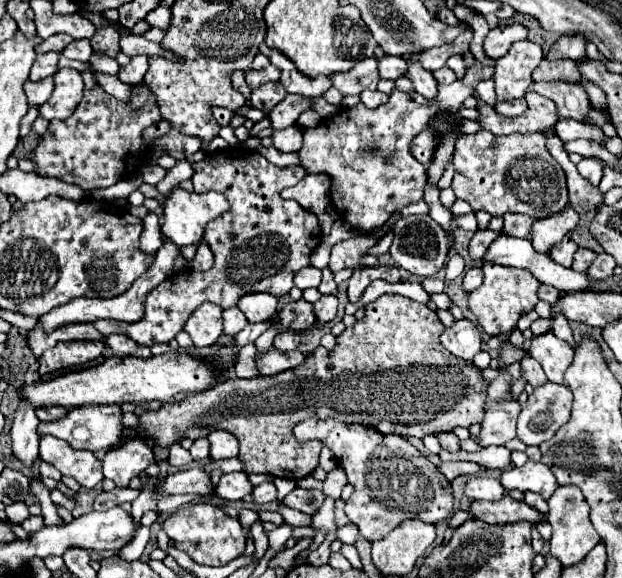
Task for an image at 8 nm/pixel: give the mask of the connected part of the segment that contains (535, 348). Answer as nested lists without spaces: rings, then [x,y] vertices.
[[[544,334],[532,338],[528,356],[542,364],[550,382],[564,384],[564,370],[568,370],[568,366],[572,364],[574,350],[554,334]]]

